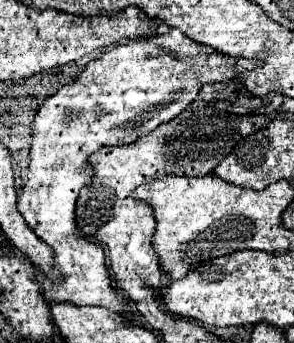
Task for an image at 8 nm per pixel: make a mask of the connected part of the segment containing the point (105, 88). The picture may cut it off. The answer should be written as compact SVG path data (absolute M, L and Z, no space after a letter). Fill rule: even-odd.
M170 29L163 35L149 39L131 41L127 45L113 47L113 51L89 61L83 69L83 75L75 79L75 83L61 87L55 95L51 95L39 109L33 121L33 143L31 143L31 165L27 183L21 189L21 197L17 201L17 209L27 221L27 225L35 231L35 235L45 241L53 249L55 267L59 269L63 283L53 283L41 269L35 267L35 281L41 285L41 293L47 303L73 303L73 305L93 305L105 307L109 311L119 313L127 323L131 321L131 307L123 301L115 289L111 287L109 273L105 269L103 251L97 251L93 243L87 243L77 233L75 207L77 197L83 187L87 187L93 179L93 167L89 165L89 155L101 149L103 145L129 145L137 141L139 135L147 135L155 131L161 123L169 123L175 119L185 107L195 101L203 83L225 83L235 79L245 69L255 69L261 63L241 57L223 55L209 45L189 41L179 29Z

